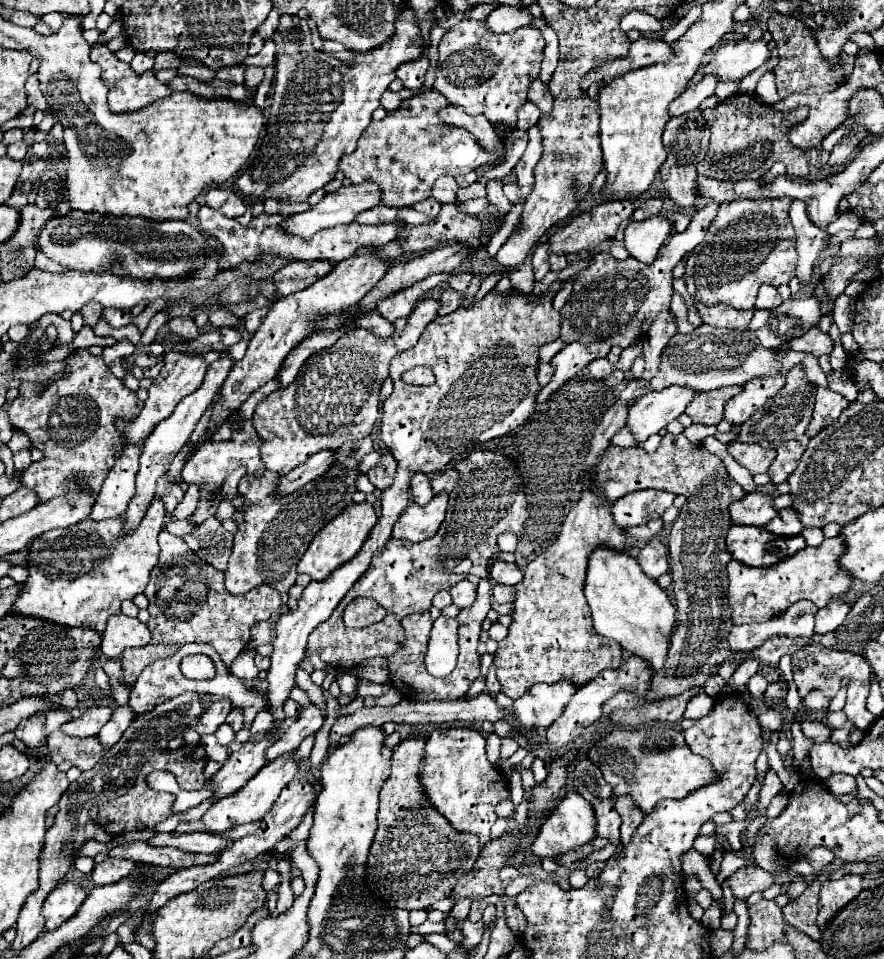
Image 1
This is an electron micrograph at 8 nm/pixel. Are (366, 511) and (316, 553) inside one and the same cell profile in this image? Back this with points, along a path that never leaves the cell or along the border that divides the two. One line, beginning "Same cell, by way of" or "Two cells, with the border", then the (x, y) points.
Same cell, by way of (317, 554)

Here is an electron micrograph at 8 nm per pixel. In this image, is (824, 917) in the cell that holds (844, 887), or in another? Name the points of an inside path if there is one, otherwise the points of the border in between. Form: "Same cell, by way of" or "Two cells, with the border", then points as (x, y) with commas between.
Same cell, by way of (828, 899)

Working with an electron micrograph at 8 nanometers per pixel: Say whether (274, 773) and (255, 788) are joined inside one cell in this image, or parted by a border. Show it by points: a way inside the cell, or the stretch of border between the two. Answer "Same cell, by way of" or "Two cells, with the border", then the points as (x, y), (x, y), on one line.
Same cell, by way of (266, 783)

